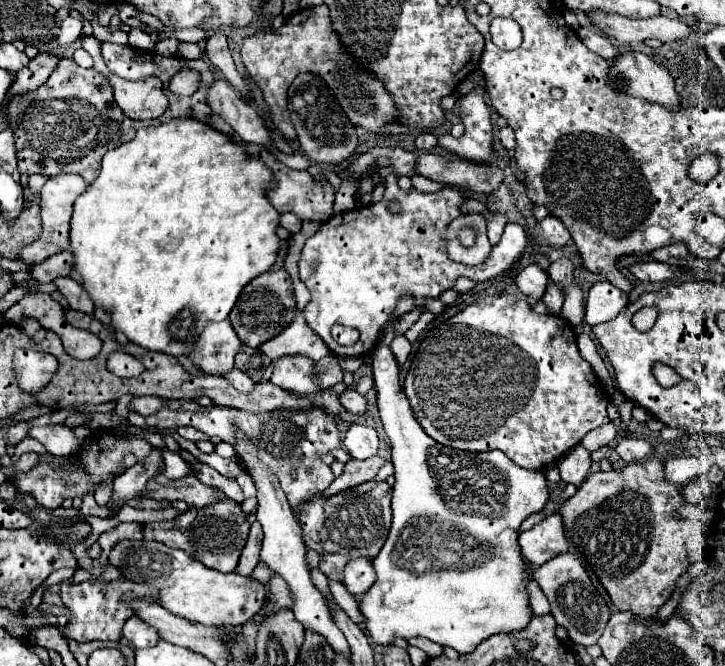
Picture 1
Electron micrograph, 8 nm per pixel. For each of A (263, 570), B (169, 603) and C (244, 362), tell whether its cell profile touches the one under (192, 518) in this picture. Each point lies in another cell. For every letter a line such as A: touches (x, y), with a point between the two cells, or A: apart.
A: apart
B: touches (189, 555)
C: apart

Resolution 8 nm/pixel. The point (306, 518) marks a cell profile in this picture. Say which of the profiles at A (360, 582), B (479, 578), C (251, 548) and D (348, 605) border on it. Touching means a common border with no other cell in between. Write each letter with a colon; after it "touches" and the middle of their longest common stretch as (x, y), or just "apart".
A: touches (349, 561)
B: touches (390, 525)
C: apart
D: touches (336, 581)

